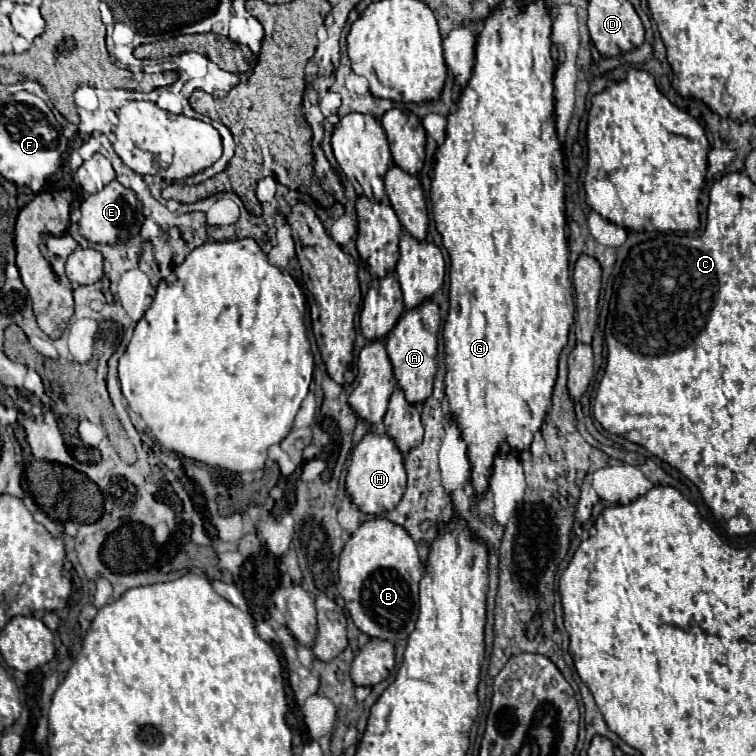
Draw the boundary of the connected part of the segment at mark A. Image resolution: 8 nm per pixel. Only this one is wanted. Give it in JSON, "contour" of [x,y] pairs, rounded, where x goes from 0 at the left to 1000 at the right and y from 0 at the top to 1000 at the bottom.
{"contour":[[[562,398],[552,409],[538,411],[522,435],[509,448],[509,462],[520,483],[525,509],[536,528],[546,536],[557,536],[573,517],[573,499],[578,491],[578,443],[581,443],[581,406],[573,398]]]}

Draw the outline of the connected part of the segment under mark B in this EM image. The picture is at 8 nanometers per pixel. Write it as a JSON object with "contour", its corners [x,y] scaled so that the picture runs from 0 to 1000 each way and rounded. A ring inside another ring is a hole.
{"contour":[[[493,684],[483,689],[454,724],[448,737],[446,782],[451,784],[456,803],[478,837],[491,845],[525,851],[536,848],[549,832],[554,813],[557,761],[560,747],[549,718],[538,710],[538,702],[528,694],[517,694],[512,687]]]}

